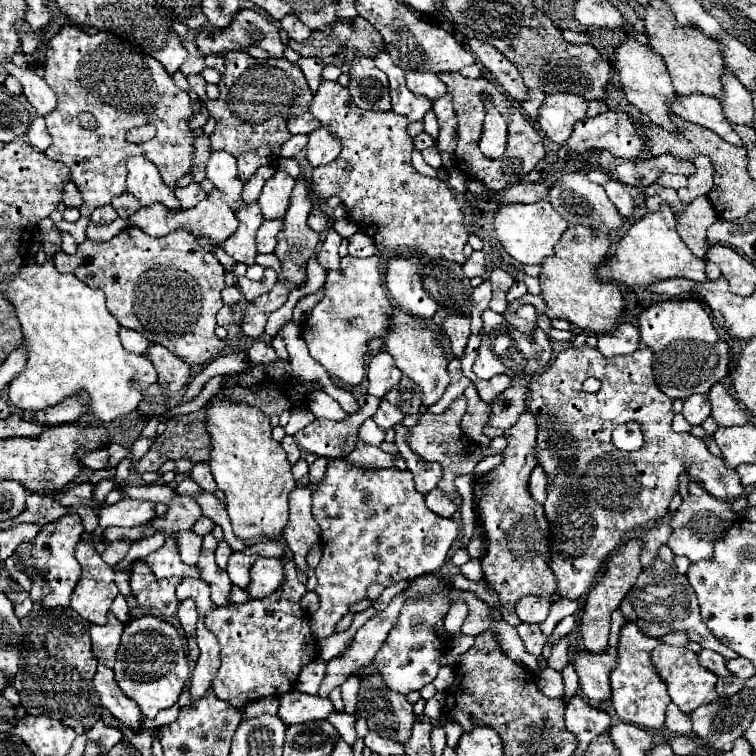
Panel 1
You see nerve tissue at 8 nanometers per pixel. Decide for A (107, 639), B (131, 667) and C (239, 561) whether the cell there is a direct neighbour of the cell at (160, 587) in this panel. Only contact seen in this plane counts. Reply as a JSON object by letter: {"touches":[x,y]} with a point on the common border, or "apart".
{"A":"apart","B":{"touches":[158,616]},"C":"apart"}

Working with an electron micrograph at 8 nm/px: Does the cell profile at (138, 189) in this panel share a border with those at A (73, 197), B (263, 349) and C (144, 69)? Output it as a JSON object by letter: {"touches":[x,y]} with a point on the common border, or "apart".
{"A":"apart","B":"apart","C":{"touches":[151,163]}}

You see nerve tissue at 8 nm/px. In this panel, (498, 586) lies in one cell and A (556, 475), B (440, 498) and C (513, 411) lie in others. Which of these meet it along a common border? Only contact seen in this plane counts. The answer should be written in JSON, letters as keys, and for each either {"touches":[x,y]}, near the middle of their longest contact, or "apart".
{"A":{"touches":[550,551]},"B":"apart","C":{"touches":[515,422]}}

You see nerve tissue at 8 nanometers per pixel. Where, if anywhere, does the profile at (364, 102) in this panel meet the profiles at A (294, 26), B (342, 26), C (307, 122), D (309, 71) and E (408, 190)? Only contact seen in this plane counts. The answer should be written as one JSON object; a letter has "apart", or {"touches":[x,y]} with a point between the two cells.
{"A":"apart","B":{"touches":[357,58]},"C":"apart","D":"apart","E":{"touches":[363,108]}}

